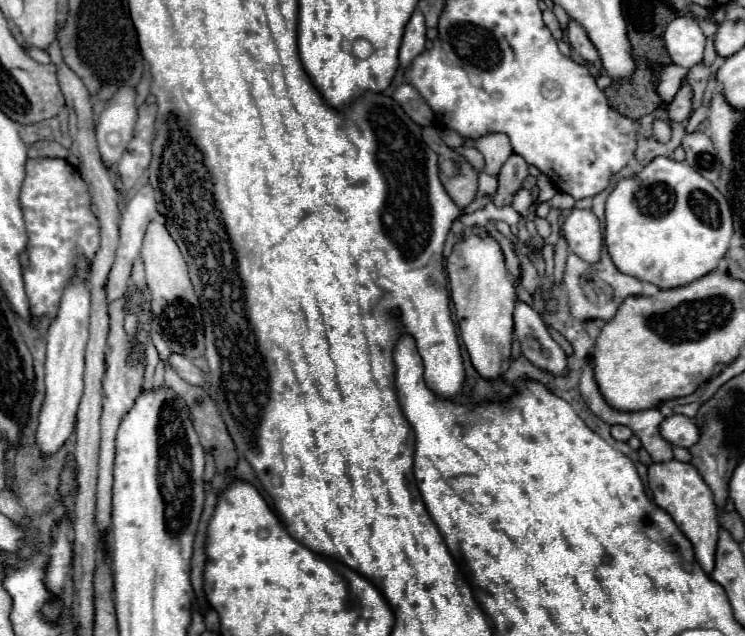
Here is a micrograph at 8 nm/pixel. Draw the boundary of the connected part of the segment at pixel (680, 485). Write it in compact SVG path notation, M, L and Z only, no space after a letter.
M668 460L668 462L648 466L648 482L650 482L650 492L654 498L654 504L672 516L672 520L682 530L682 534L692 542L696 562L702 566L702 570L706 574L712 574L714 562L716 562L714 554L716 554L720 526L718 526L718 518L716 518L716 506L712 500L712 492L704 484L702 476L698 476L698 472L692 464Z

